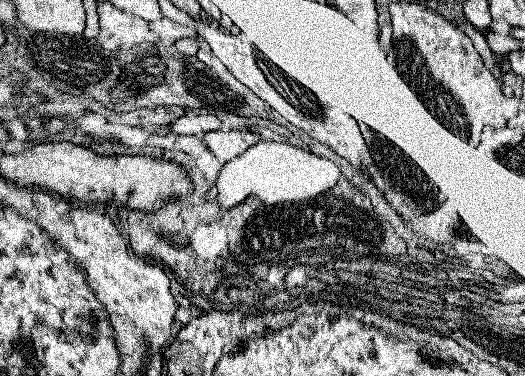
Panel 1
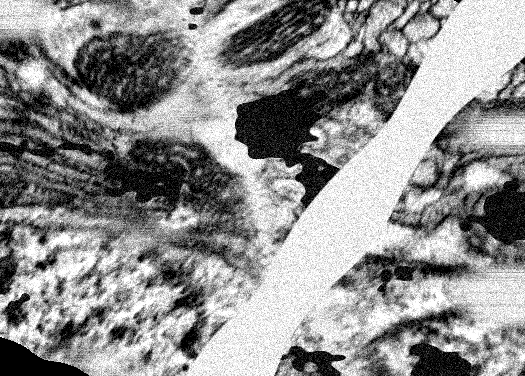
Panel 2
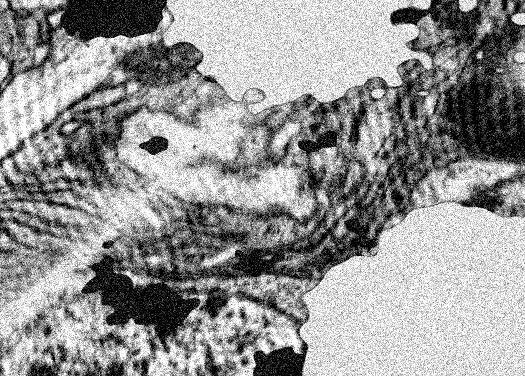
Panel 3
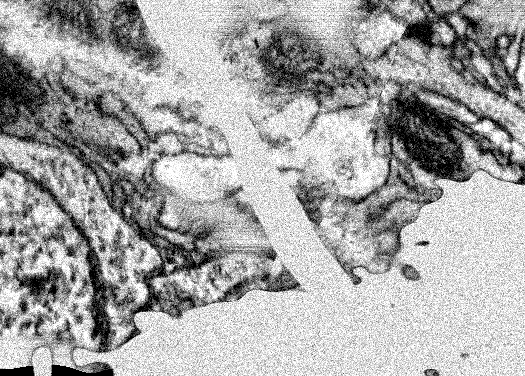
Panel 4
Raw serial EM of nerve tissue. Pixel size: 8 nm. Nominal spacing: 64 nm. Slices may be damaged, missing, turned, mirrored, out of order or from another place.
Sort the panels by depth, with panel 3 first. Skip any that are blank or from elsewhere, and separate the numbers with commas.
3, 4, 2, 1

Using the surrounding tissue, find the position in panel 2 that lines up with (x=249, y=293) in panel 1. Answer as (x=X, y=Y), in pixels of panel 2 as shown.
(x=214, y=242)

